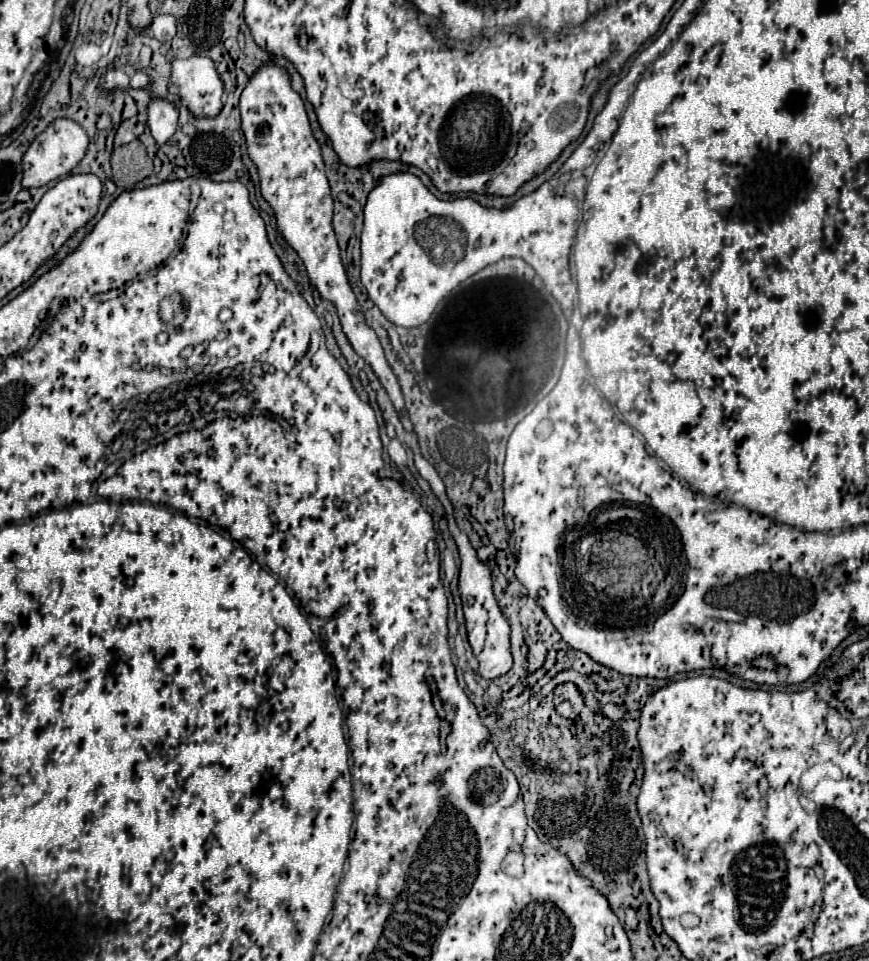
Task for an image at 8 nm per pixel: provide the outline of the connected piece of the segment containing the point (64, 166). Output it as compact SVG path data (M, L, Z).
M57 118L55 122L51 122L47 126L45 132L41 132L33 140L33 144L29 146L29 150L23 156L23 188L45 186L45 184L61 178L61 176L69 174L83 160L87 146L89 146L89 138L77 122Z

